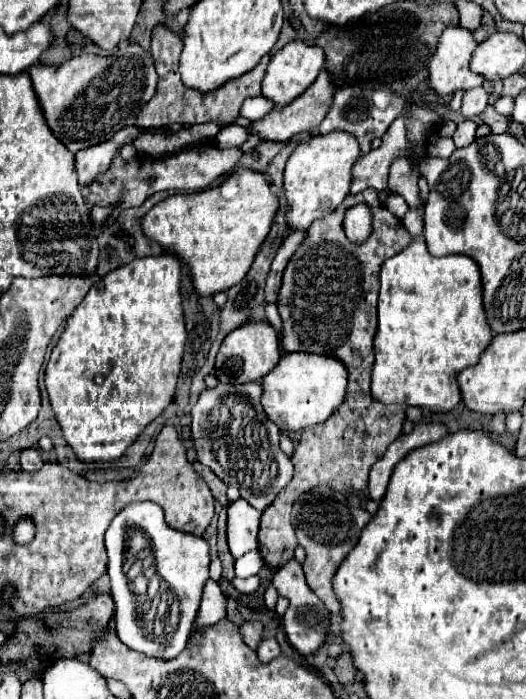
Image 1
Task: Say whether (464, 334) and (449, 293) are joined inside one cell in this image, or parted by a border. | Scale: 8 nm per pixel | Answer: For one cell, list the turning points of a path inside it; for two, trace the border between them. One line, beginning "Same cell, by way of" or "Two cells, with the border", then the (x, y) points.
Same cell, by way of (453, 328)

